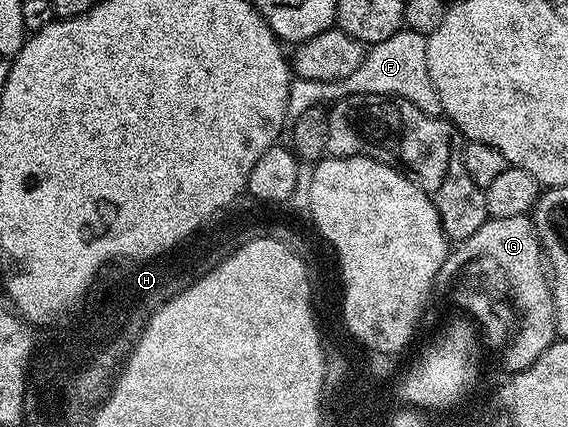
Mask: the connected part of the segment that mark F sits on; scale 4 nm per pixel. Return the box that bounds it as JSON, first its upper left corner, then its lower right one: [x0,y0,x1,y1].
[336,27,443,116]

